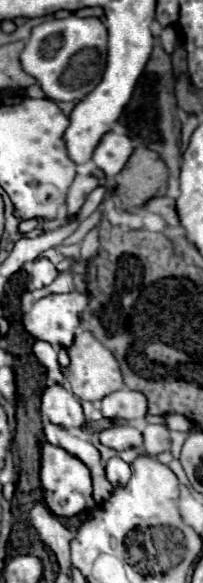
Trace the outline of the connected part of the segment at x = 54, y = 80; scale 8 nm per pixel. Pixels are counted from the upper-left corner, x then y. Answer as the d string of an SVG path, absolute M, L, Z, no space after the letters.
M66 17L36 25L26 43L20 61L28 75L32 75L52 101L80 101L102 79L106 67L106 39L108 31L98 17Z

